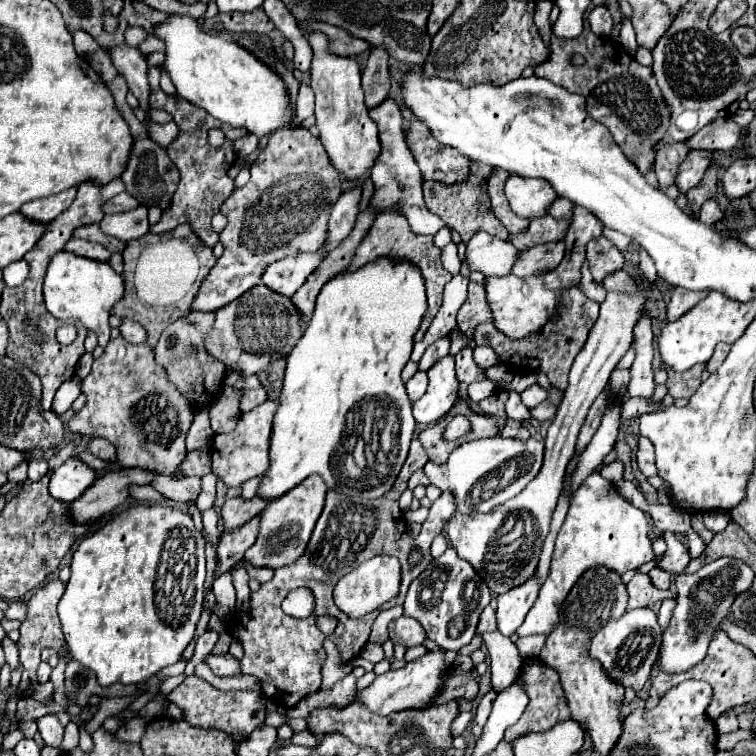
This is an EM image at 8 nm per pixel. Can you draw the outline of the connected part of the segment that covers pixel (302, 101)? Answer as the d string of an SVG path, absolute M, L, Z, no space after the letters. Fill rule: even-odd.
M301 84L301 90L299 90L299 96L297 96L297 116L289 124L290 128L297 126L299 121L313 116L313 110L315 110L315 98L313 98L313 90L307 86L307 84Z

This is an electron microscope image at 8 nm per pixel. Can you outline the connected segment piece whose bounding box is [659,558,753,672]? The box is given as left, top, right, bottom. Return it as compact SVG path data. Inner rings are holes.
M719 558L717 562L711 562L703 566L695 574L679 574L675 578L677 586L677 606L673 612L673 620L669 622L667 632L663 634L661 644L661 660L659 666L665 672L685 672L699 664L703 656L707 654L709 642L713 632L719 626L719 620L723 620L729 614L729 608L739 596L739 592L745 592L751 586L753 572L747 564L735 558Z

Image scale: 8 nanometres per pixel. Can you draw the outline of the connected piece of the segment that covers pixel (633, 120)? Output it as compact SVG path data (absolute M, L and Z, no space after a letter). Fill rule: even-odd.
M585 22L585 30L573 40L551 36L551 56L545 64L535 66L535 76L547 78L557 86L563 86L571 94L583 96L587 102L587 114L607 126L615 144L621 148L627 160L631 160L641 174L653 170L653 146L669 128L669 112L667 104L663 104L651 68L637 64L623 50L623 46L595 36L589 30L589 22ZM573 54L581 54L585 58L585 66L573 66L569 62Z

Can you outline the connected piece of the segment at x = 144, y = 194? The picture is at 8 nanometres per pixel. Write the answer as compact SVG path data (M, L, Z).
M117 76L113 82L109 82L109 90L115 98L115 104L117 108L121 110L123 118L127 120L133 136L137 138L135 140L135 146L133 146L133 154L131 154L131 160L127 164L127 170L123 172L121 180L127 188L127 192L141 204L141 206L159 206L161 210L167 210L171 206L171 200L173 200L173 194L177 190L177 184L179 184L179 170L175 168L173 160L169 158L167 150L159 144L155 144L153 140L147 138L145 134L145 124L139 122L133 114L133 110L129 108L129 104L125 102L125 94L127 94L127 82L123 82L123 76Z

